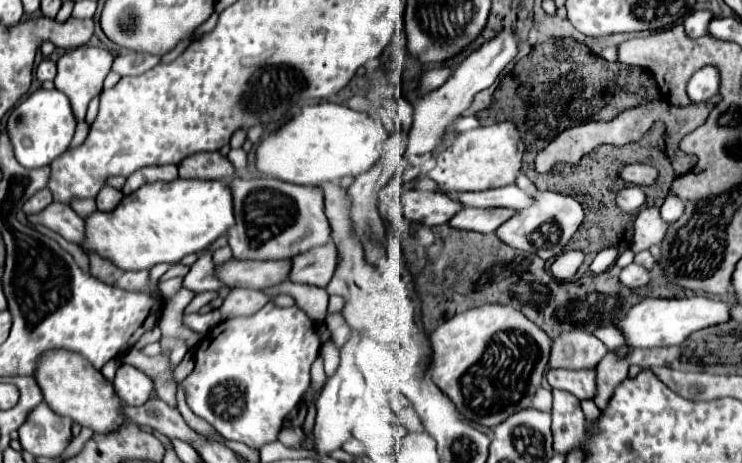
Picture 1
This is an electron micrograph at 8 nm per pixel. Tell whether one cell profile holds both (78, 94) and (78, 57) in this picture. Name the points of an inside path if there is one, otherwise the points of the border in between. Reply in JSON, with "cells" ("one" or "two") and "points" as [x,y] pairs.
{"cells":"one","points":[[80,94]]}

